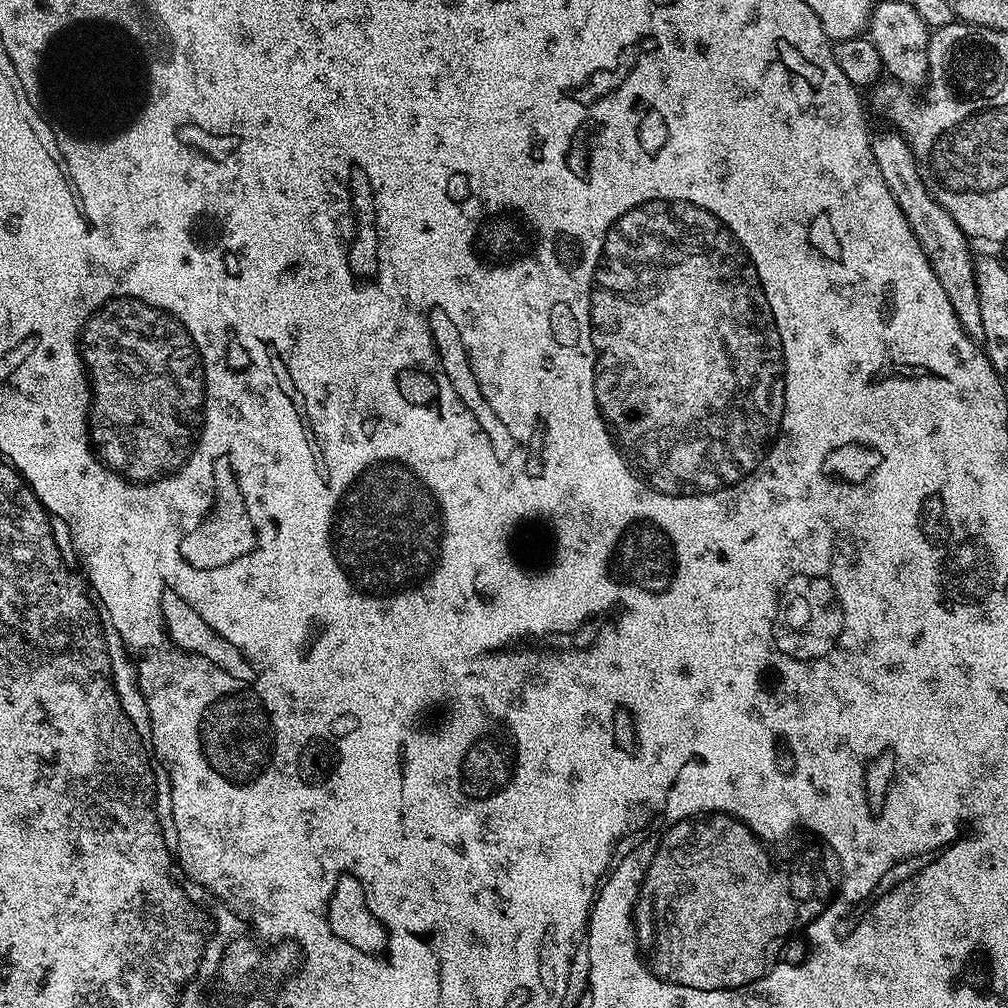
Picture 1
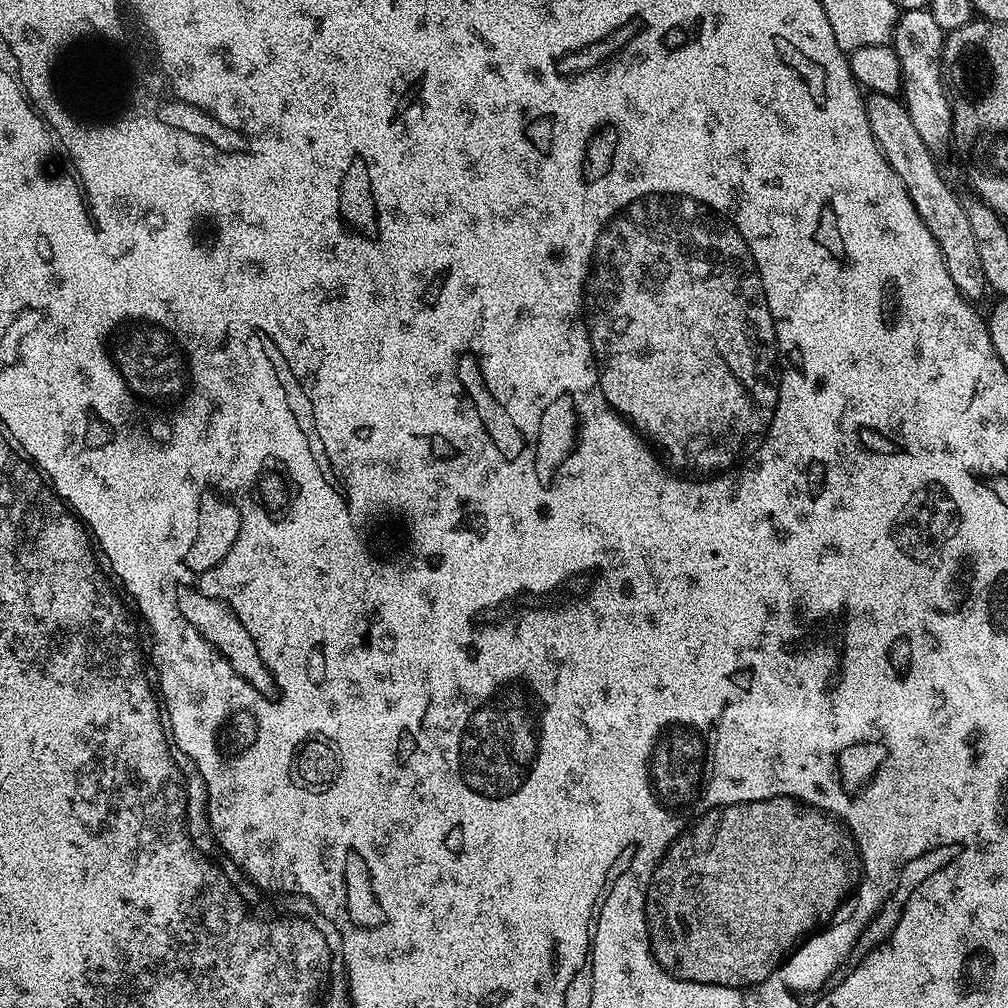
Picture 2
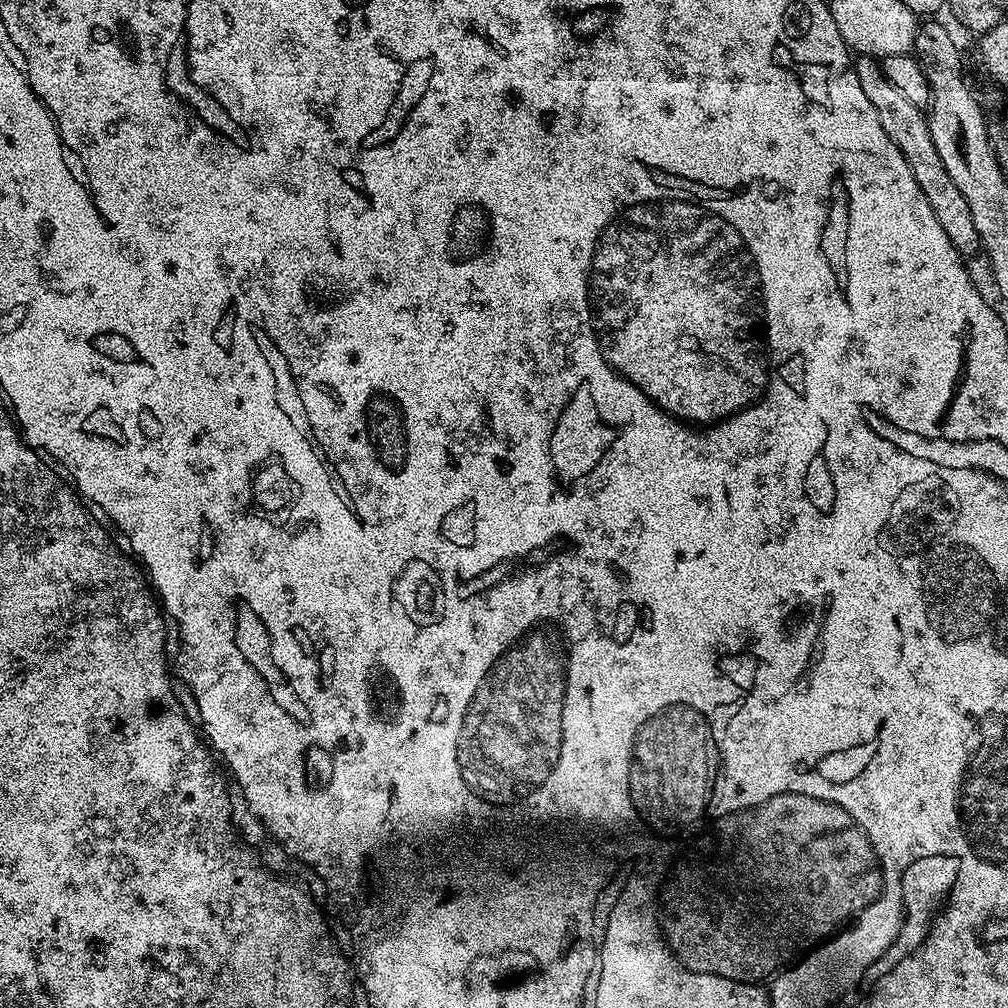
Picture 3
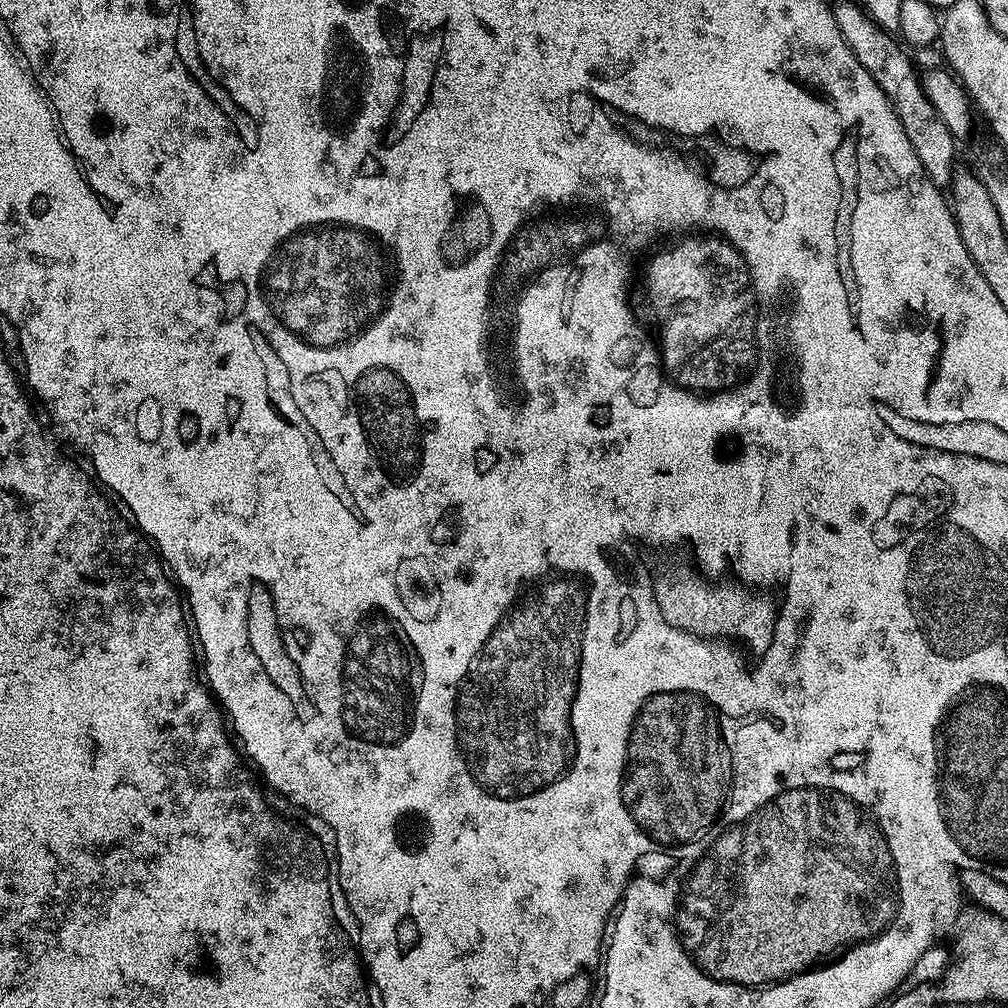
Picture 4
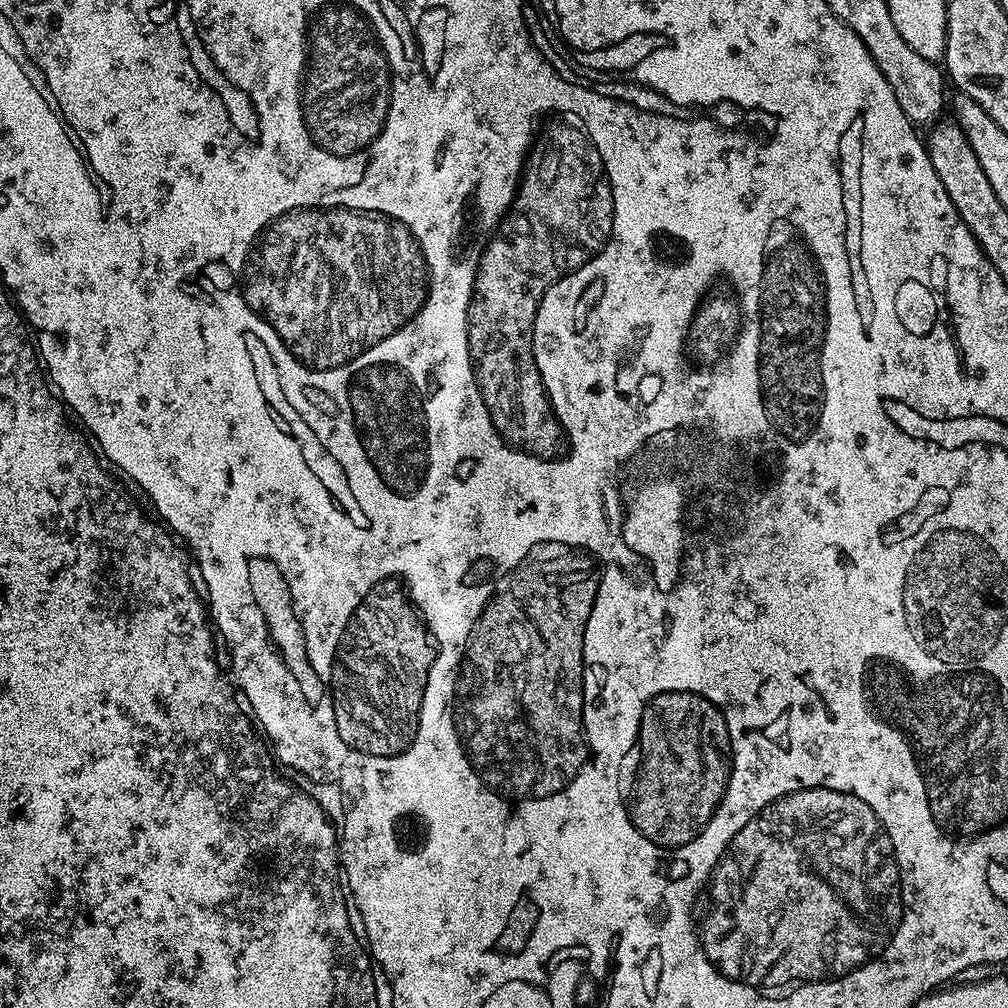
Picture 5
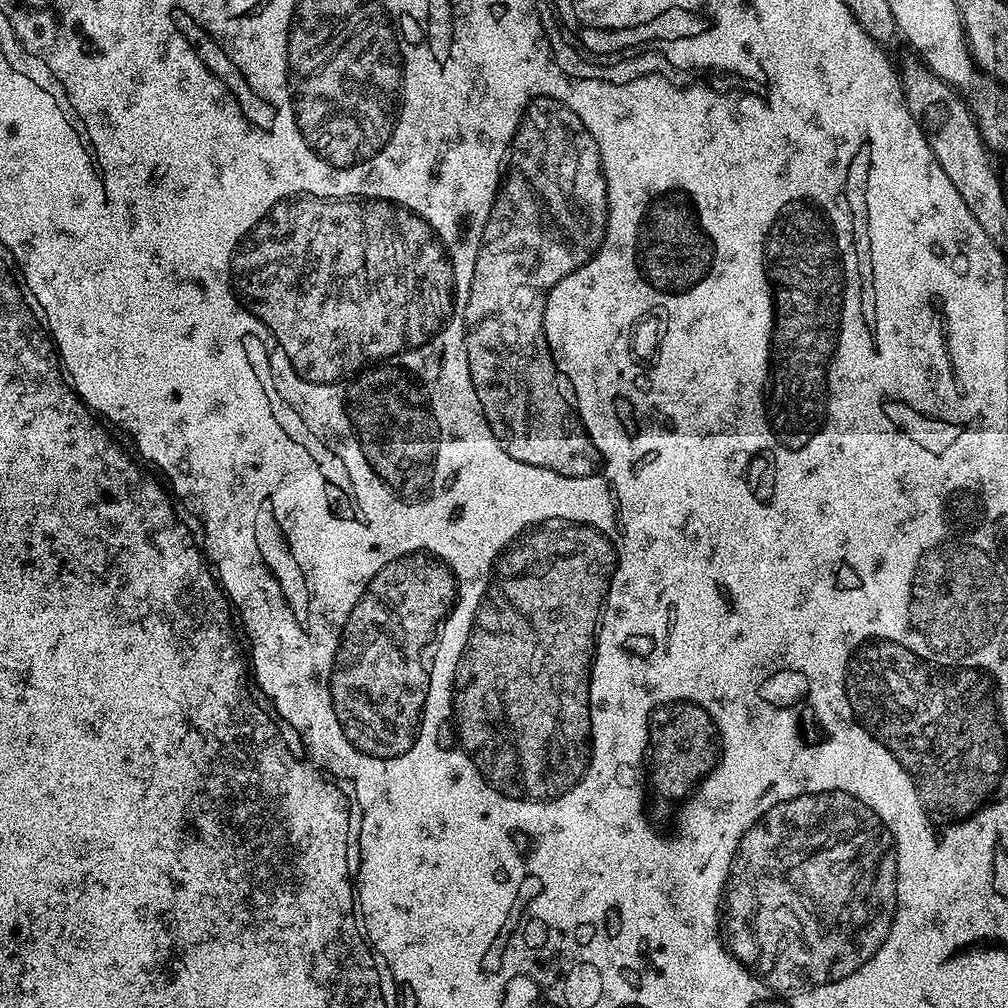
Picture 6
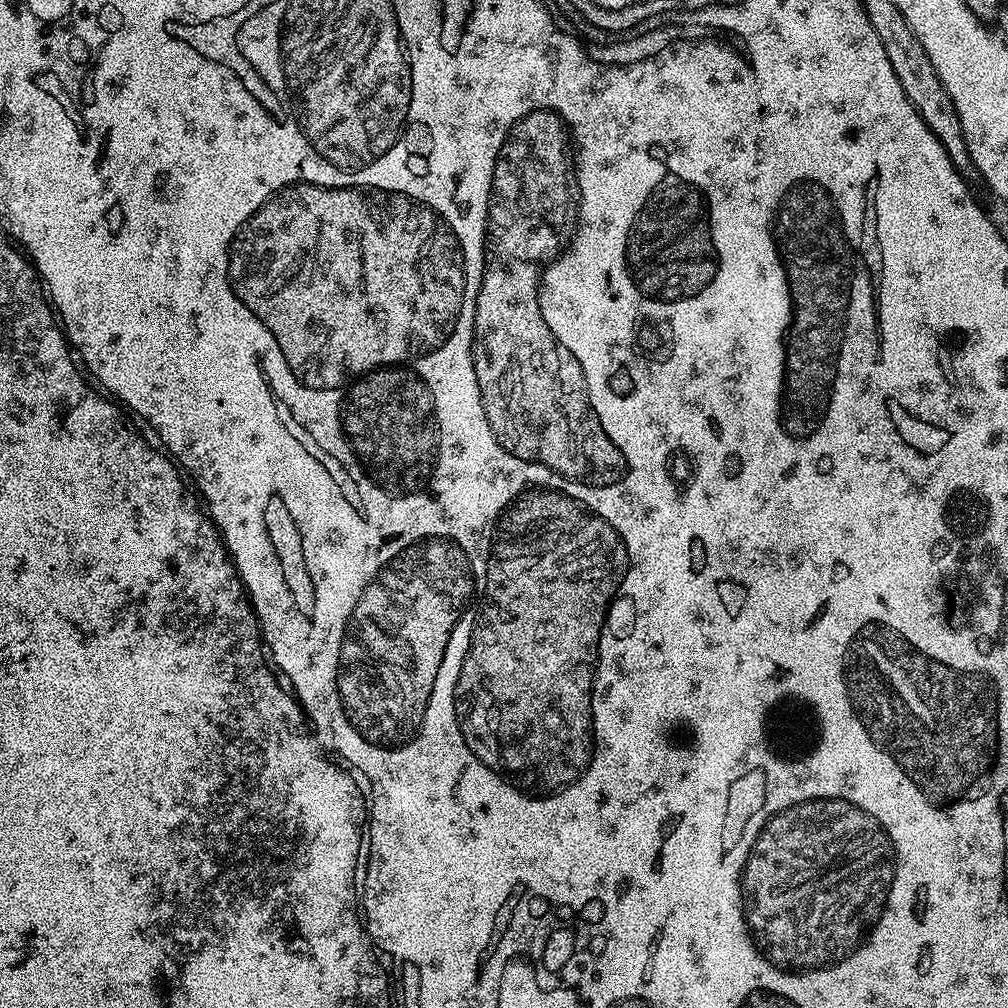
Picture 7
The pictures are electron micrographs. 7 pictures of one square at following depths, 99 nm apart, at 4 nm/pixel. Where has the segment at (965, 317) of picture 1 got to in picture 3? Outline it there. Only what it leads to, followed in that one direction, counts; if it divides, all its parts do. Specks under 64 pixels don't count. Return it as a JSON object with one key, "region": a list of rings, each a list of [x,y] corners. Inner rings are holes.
{"region":[[[857,55],[854,67],[858,82],[862,82],[862,90],[865,92],[866,98],[870,98],[870,106],[874,106],[874,110],[878,110],[878,122],[882,122],[882,130],[886,130],[886,134],[890,134],[890,138],[898,146],[898,150],[902,150],[918,186],[922,186],[922,194],[926,194],[926,202],[930,202],[930,210],[934,210],[934,218],[938,218],[938,222],[942,222],[942,230],[946,230],[946,238],[950,238],[952,245],[965,258],[971,258],[975,252],[979,253],[981,251],[980,239],[978,230],[974,230],[974,218],[970,215],[970,206],[966,206],[966,198],[962,198],[962,190],[958,190],[958,186],[954,186],[954,178],[950,178],[950,174],[946,174],[946,166],[942,166],[942,158],[936,149],[932,132],[928,129],[927,115],[918,106],[912,105],[906,99],[906,94],[902,94],[902,90],[898,90],[898,86],[894,86],[888,81],[881,61],[877,57]]]}

